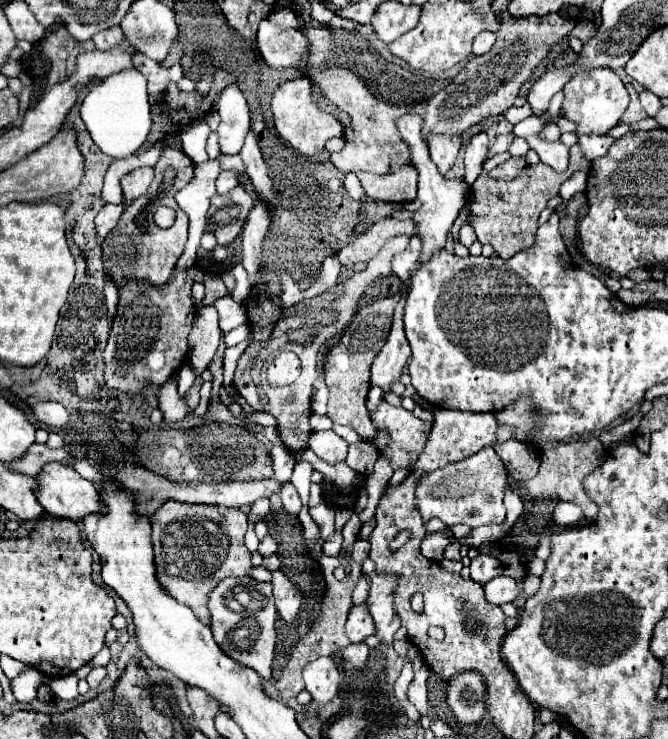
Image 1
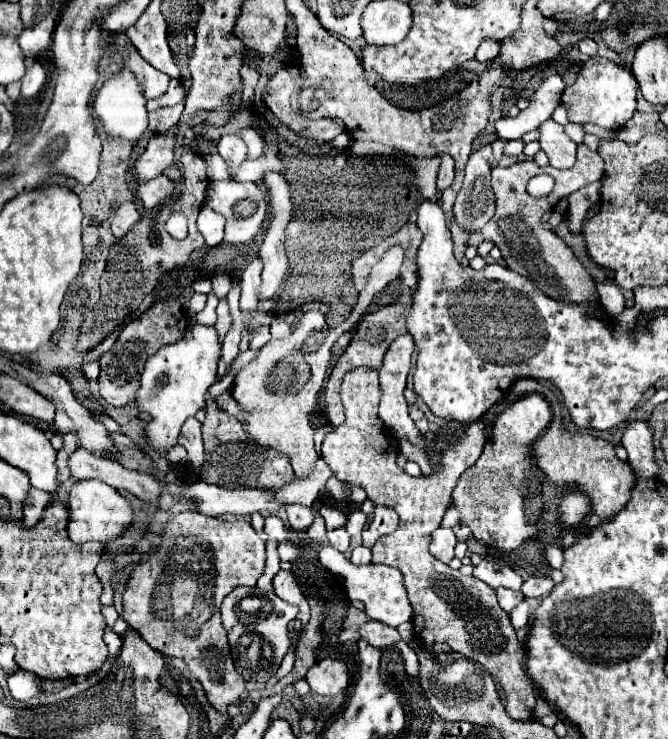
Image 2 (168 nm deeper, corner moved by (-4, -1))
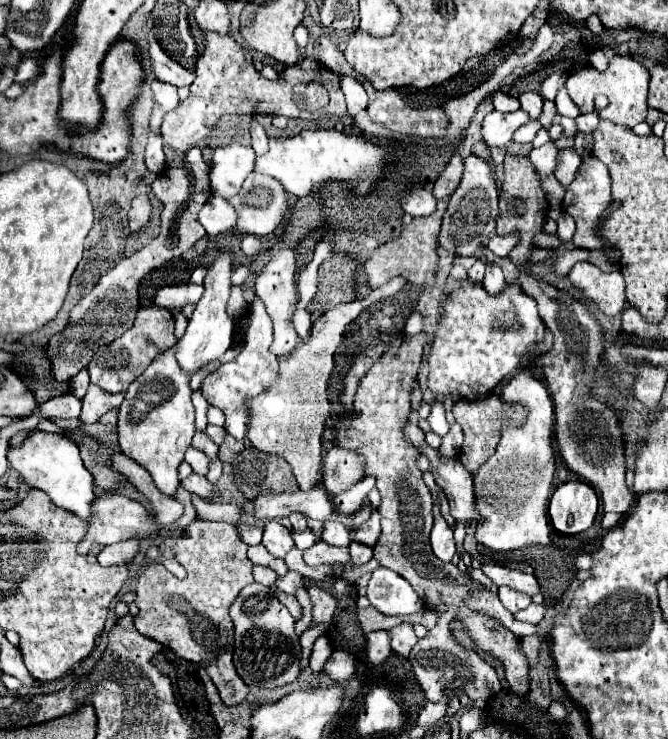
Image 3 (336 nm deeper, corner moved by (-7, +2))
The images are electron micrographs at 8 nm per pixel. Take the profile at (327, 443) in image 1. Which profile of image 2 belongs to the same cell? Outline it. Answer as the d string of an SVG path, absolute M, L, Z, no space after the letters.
M354 369L350 373L346 373L342 389L340 389L340 397L346 409L346 421L332 431L330 435L326 435L324 443L322 443L322 459L330 465L332 473L336 479L340 481L350 481L354 485L364 487L368 499L376 505L388 505L392 507L398 515L400 515L400 525L394 533L384 535L376 541L376 545L372 547L372 561L374 563L384 563L384 565L392 565L396 569L400 569L404 573L404 585L408 589L408 599L410 605L414 609L412 613L412 625L416 631L416 639L432 653L460 653L466 659L472 659L476 663L480 663L494 679L496 683L502 687L504 695L506 695L506 713L516 719L516 721L532 721L534 719L534 685L528 679L526 671L524 671L524 647L516 637L516 631L510 623L510 617L506 611L502 611L502 607L496 601L496 593L494 589L490 589L486 583L478 581L476 577L464 577L460 571L450 569L446 563L438 561L436 557L430 555L428 545L430 545L430 535L436 527L440 527L440 521L446 513L446 509L450 507L450 491L456 485L458 477L462 471L466 471L470 465L476 463L476 459L480 457L482 449L488 443L488 425L484 419L460 425L454 433L454 437L458 437L454 443L450 443L442 455L438 463L432 463L432 473L430 475L420 475L420 477L410 477L404 473L404 469L400 469L396 465L396 455L398 455L398 443L396 439L386 431L384 423L378 419L378 401L380 401L380 385L378 385L378 373L376 369Z

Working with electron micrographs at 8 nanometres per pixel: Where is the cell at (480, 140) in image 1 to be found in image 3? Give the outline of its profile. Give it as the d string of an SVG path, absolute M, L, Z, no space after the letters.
M469 156L465 158L465 174L459 184L459 188L449 198L441 232L439 232L439 246L457 254L457 256L473 256L477 248L481 248L489 234L495 230L495 218L497 218L497 182L491 166L477 158Z

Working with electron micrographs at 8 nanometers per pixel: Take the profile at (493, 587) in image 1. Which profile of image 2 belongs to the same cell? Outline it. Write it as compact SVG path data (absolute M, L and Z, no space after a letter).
M498 587L498 589L496 589L496 595L498 595L500 607L502 607L506 613L510 613L520 601L524 601L522 591L512 591L512 589L506 589L506 587Z

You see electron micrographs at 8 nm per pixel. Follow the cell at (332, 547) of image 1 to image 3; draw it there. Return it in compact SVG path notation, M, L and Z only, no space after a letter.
M329 520L323 524L321 540L331 546L349 546L351 544L349 530L341 522L335 522L335 520Z

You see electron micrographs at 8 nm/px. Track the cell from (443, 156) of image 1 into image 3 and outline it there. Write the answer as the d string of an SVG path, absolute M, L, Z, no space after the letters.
M453 154L453 158L449 160L445 170L437 176L437 180L433 184L433 196L437 200L451 196L455 192L455 188L459 186L461 176L463 176L463 158L459 154Z

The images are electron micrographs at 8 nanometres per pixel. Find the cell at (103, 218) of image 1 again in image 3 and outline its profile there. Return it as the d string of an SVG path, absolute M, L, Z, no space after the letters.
M137 196L131 204L131 210L129 210L129 228L133 232L141 230L151 218L151 200L149 196Z

